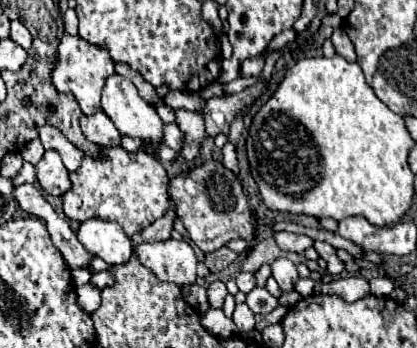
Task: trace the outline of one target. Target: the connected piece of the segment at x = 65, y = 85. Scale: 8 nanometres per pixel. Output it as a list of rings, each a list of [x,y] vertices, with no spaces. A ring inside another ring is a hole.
[[[63,32],[61,42],[57,46],[57,58],[53,62],[51,80],[59,92],[65,92],[65,94],[71,92],[75,96],[75,100],[79,102],[85,116],[93,116],[95,112],[101,110],[101,90],[103,90],[105,80],[111,74],[115,74],[113,66],[115,66],[115,62],[111,60],[109,50],[105,46],[91,44],[91,42],[83,40],[79,34],[73,36],[69,32]]]

